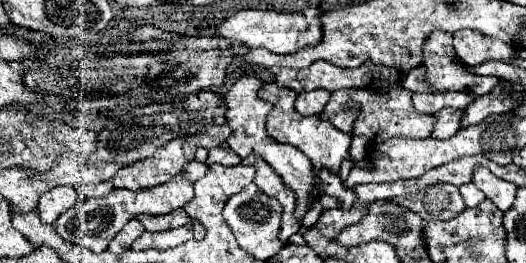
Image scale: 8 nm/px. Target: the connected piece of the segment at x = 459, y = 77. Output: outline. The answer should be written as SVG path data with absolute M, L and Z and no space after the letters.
M441 30L433 32L423 44L423 56L429 58L425 62L427 74L425 81L433 86L433 91L473 90L473 96L479 98L493 90L497 78L477 76L465 72L465 66L459 62L453 50L453 36Z

